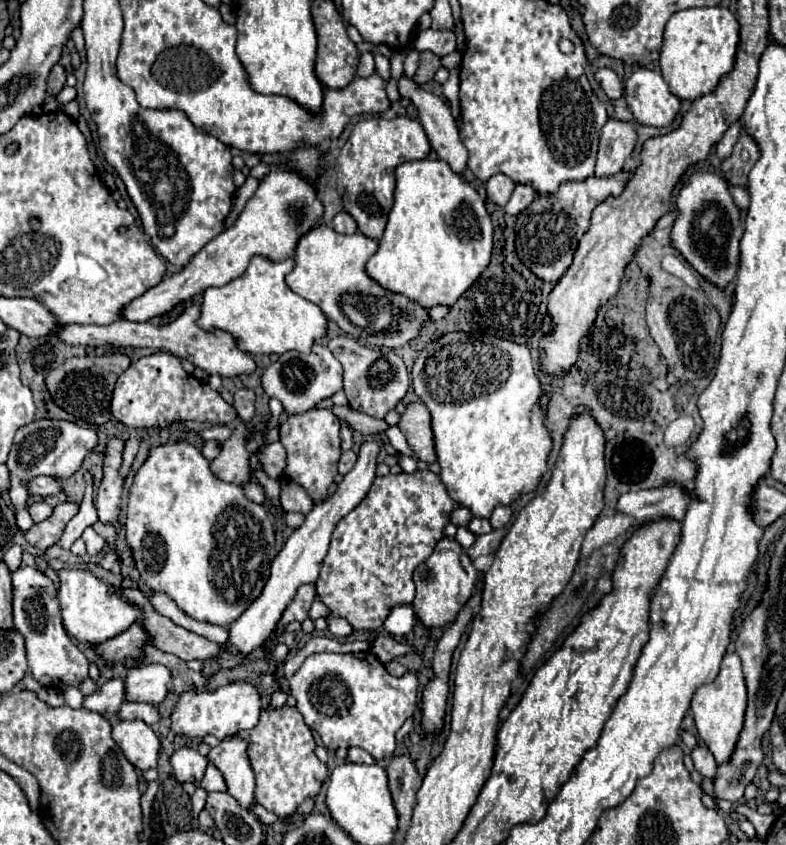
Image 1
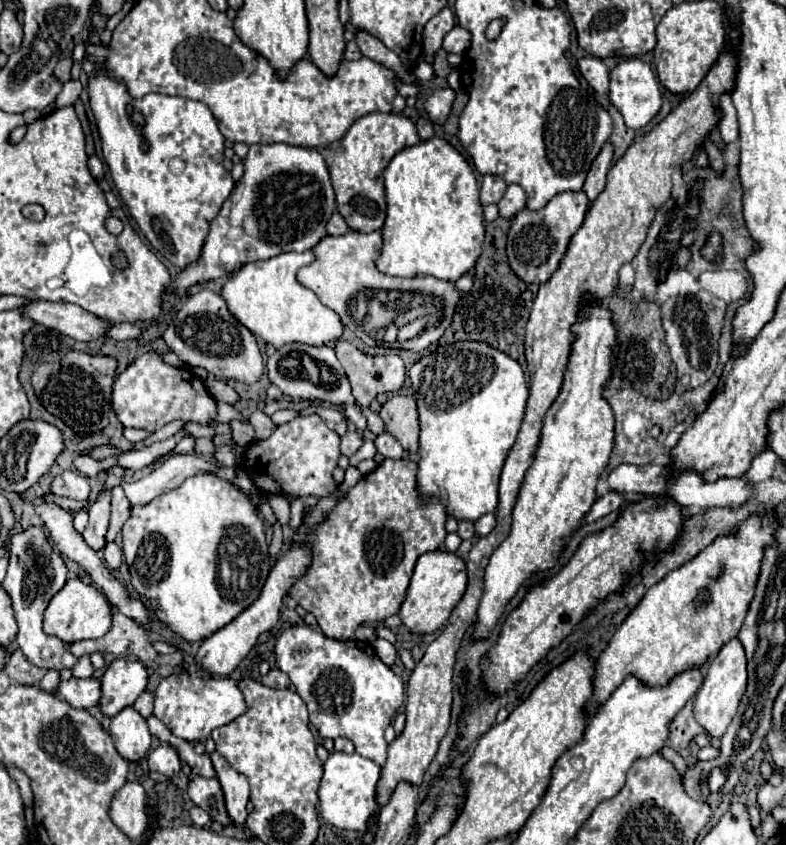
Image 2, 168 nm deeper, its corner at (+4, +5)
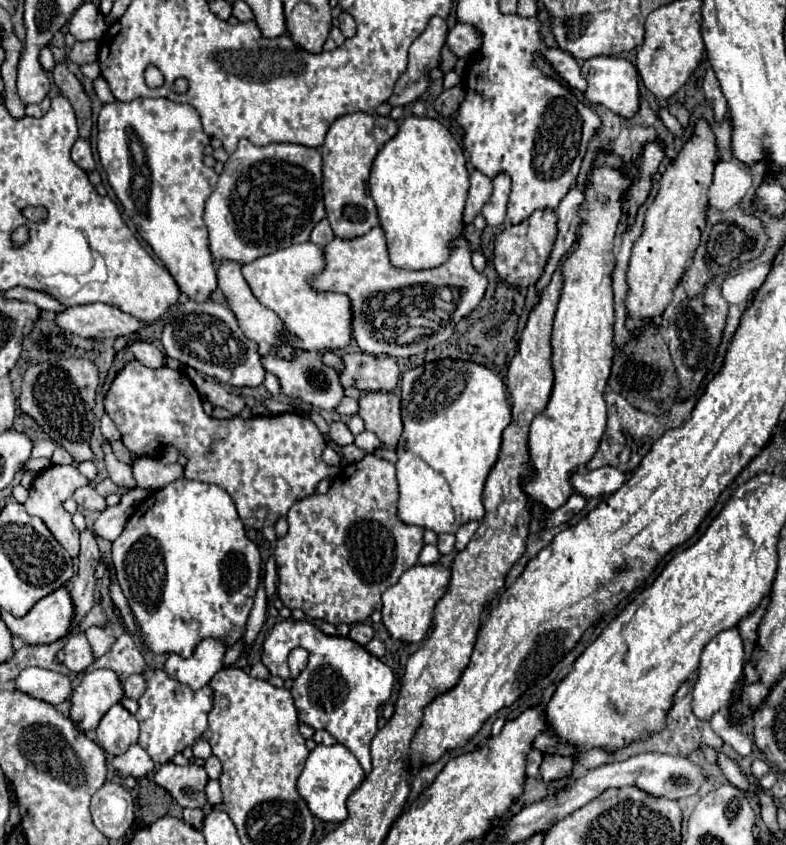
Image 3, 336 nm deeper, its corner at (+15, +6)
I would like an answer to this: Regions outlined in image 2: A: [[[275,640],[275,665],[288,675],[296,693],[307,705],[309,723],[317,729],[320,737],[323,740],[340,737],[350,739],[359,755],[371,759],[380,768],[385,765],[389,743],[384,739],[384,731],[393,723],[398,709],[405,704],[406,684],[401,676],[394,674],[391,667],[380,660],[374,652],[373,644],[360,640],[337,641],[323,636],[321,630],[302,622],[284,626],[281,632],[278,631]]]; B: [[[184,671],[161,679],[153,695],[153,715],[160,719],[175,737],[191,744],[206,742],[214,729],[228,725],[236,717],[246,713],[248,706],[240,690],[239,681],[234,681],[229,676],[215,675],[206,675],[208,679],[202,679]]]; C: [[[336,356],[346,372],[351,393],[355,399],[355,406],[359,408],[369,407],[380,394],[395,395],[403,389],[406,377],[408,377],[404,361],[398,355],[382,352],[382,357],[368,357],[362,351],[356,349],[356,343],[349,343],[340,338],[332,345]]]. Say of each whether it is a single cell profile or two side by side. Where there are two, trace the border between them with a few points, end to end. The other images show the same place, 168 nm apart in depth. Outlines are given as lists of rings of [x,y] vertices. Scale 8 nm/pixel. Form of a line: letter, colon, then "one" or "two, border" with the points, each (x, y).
A: one
B: one
C: one

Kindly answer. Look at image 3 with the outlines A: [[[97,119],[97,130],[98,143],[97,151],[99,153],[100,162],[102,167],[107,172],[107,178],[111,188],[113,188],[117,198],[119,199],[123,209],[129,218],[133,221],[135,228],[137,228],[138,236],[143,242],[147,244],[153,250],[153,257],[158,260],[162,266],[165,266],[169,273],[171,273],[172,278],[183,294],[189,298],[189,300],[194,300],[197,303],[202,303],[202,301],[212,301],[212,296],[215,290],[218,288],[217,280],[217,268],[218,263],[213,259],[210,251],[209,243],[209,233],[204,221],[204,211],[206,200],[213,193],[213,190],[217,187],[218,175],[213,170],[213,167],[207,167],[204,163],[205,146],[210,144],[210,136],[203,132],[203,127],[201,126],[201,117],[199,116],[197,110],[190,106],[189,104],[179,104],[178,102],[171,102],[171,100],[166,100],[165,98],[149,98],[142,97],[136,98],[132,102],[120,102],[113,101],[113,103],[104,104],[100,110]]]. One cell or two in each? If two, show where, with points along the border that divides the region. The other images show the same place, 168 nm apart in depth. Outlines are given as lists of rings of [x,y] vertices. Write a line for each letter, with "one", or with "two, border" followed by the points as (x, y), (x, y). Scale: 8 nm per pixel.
A: one

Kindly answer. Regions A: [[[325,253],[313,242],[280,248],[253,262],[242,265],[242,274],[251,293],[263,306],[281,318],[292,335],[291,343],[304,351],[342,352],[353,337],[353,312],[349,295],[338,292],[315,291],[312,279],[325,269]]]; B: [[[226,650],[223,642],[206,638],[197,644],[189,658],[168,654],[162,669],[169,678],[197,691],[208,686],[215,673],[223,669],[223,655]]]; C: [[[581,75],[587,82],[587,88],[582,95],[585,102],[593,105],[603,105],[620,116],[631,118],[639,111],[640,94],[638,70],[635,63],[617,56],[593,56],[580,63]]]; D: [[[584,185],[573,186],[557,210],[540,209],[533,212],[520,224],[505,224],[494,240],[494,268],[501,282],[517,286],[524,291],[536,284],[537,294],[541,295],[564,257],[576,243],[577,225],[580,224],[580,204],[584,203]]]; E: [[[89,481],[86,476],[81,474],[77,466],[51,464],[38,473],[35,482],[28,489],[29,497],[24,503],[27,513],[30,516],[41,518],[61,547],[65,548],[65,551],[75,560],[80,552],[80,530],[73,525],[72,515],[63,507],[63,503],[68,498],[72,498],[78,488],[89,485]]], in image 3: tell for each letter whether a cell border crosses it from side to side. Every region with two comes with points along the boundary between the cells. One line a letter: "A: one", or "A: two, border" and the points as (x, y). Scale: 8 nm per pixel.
A: one
B: one
C: one
D: two, border (554, 210), (556, 216), (556, 236), (552, 241), (546, 263), (536, 283)
E: one

